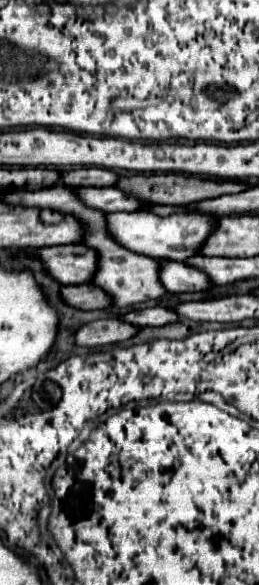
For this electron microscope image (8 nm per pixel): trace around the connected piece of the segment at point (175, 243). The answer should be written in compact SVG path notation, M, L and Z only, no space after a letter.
M116 212L106 216L108 216L108 234L112 236L112 240L116 240L116 244L136 254L144 254L150 258L172 258L176 262L184 262L186 258L198 252L200 244L208 238L208 232L214 228L214 218L216 218L202 212L188 212L188 214L180 212L180 214L170 214L166 218L146 212L132 212L132 214Z

